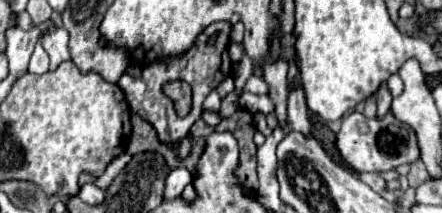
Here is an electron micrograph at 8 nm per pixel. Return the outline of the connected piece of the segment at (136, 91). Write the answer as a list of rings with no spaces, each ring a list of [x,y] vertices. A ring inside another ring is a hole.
[[[221,21],[216,23],[216,25],[212,23],[200,33],[200,37],[196,39],[194,47],[188,49],[184,55],[180,55],[180,57],[176,57],[176,59],[156,61],[156,63],[144,67],[140,79],[130,77],[130,75],[122,75],[122,77],[120,77],[118,87],[124,91],[126,101],[128,101],[128,105],[130,105],[130,111],[132,111],[132,113],[138,113],[138,115],[142,115],[146,121],[150,121],[150,123],[154,125],[156,133],[158,133],[158,139],[160,139],[164,145],[180,143],[180,141],[188,135],[190,127],[202,117],[202,103],[204,103],[204,99],[208,97],[208,93],[210,93],[222,79],[226,79],[226,77],[232,75],[232,61],[230,61],[230,57],[228,57],[228,43],[230,43],[231,29],[232,25],[227,21]],[[216,29],[220,29],[222,35],[220,35],[220,39],[218,39],[216,45],[208,45],[206,41],[208,41],[208,37],[215,35]],[[222,57],[224,57],[224,77],[222,77]],[[176,79],[190,83],[190,85],[192,85],[192,93],[194,93],[192,111],[190,111],[190,115],[184,117],[184,119],[178,119],[178,115],[176,115],[176,111],[174,111],[172,99],[170,99],[170,97],[164,93],[164,89],[162,89],[166,83],[176,81]]]

